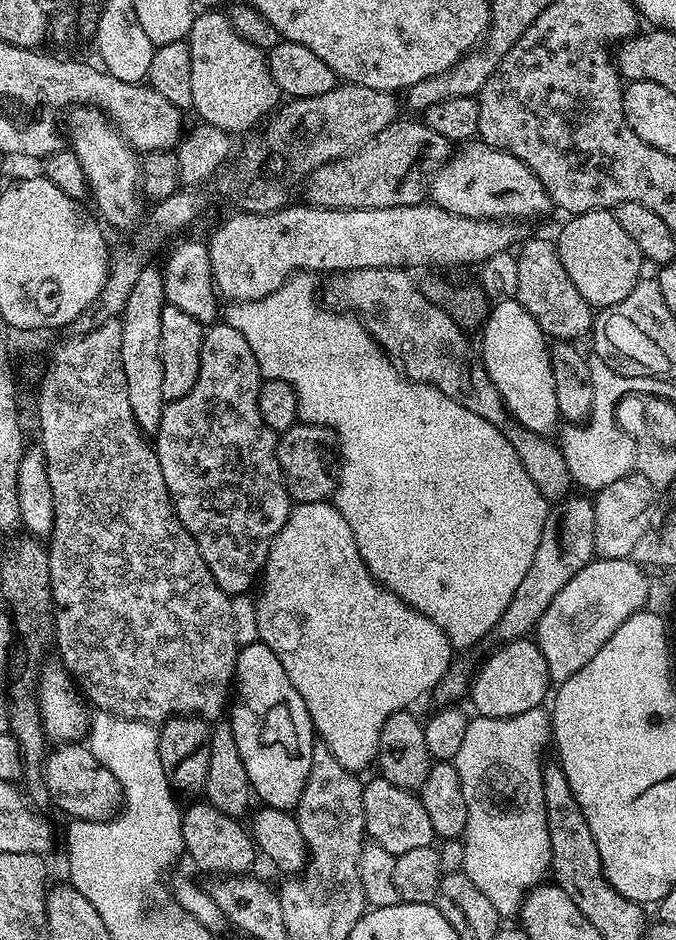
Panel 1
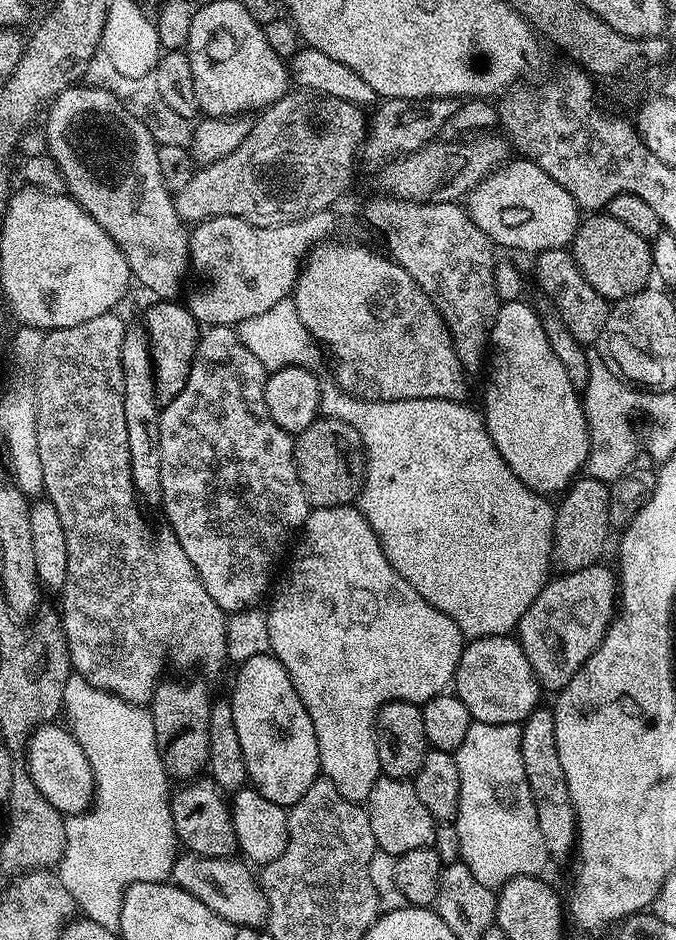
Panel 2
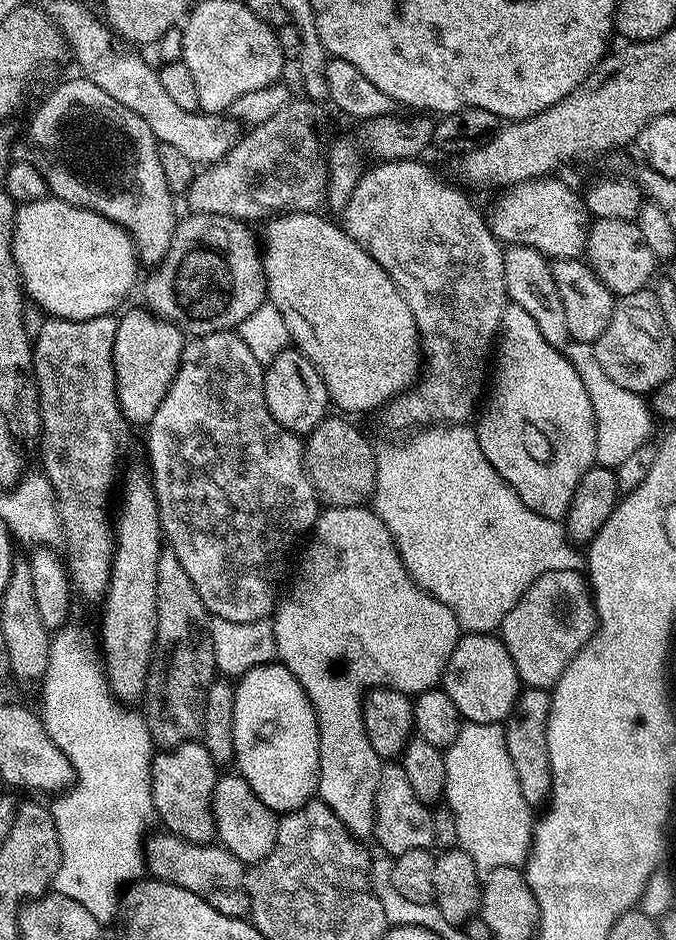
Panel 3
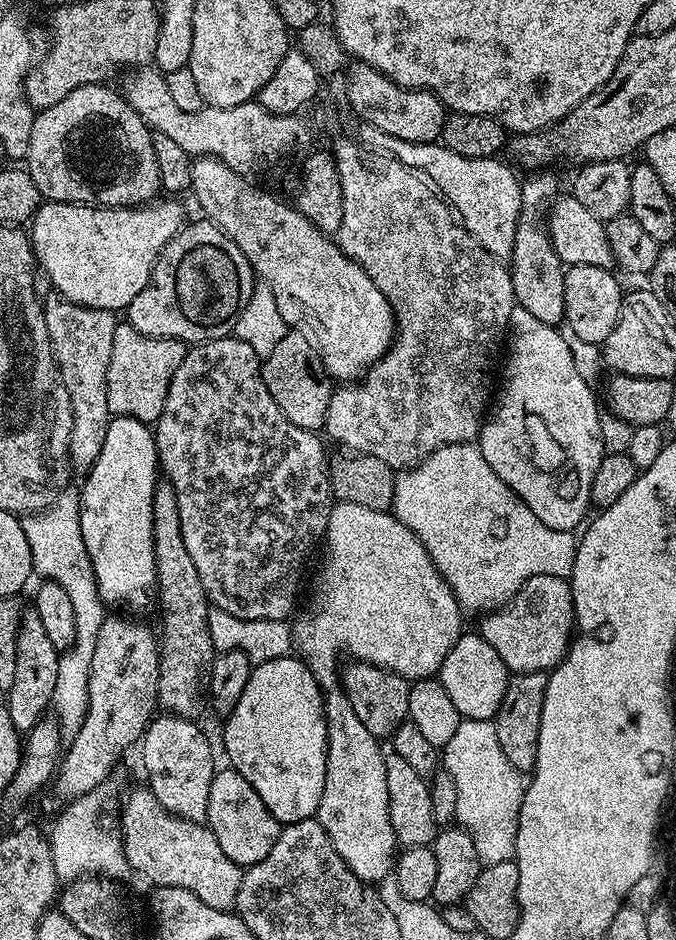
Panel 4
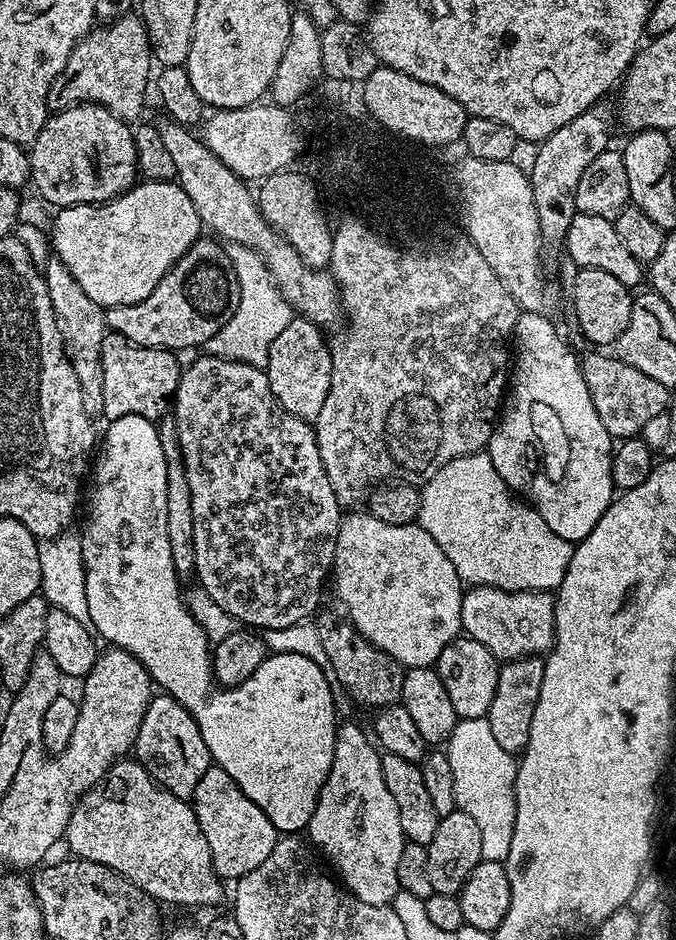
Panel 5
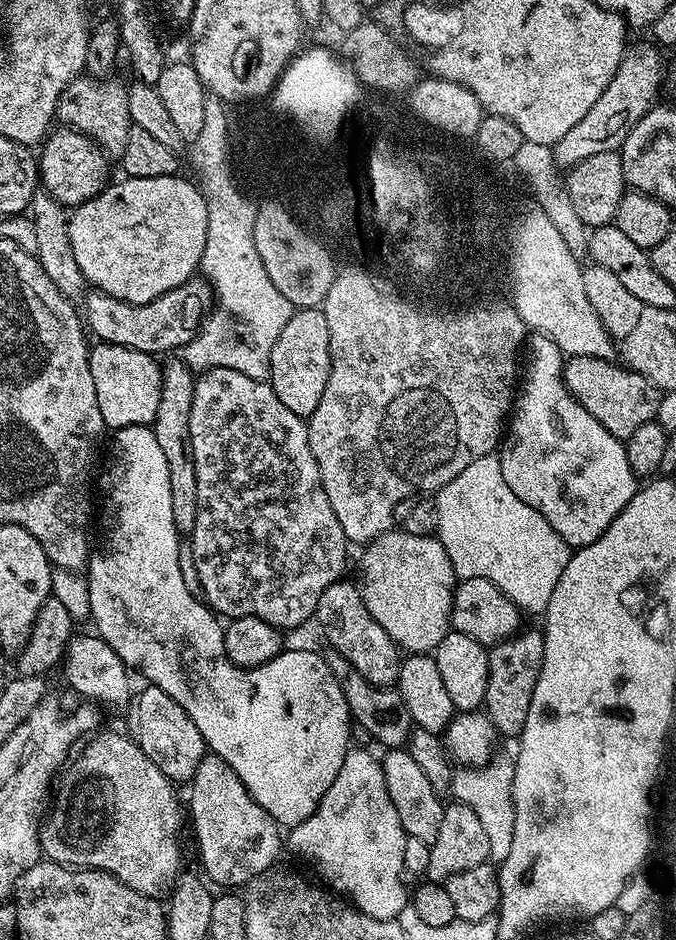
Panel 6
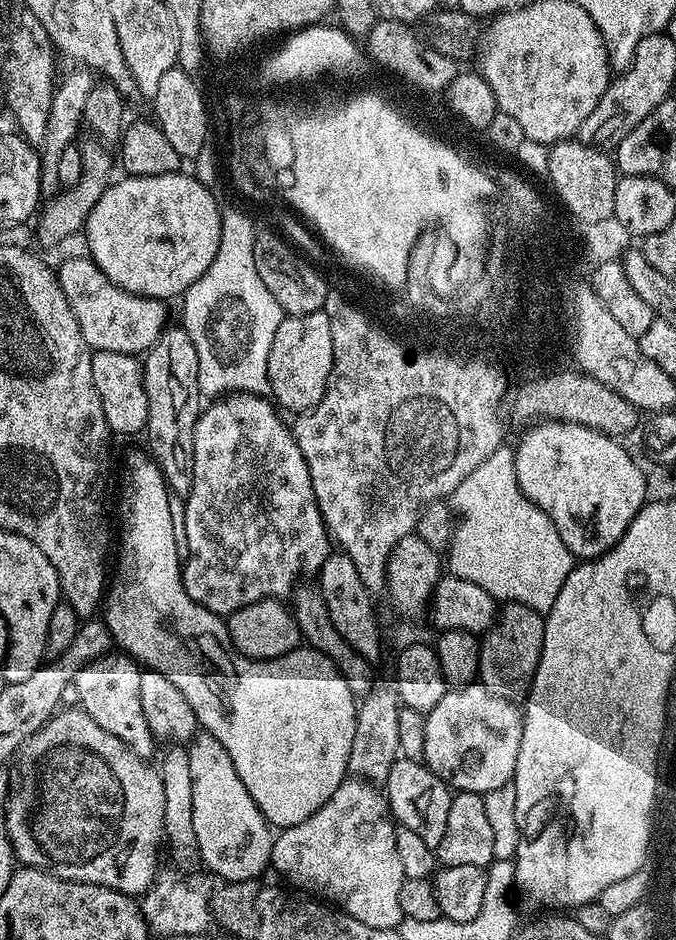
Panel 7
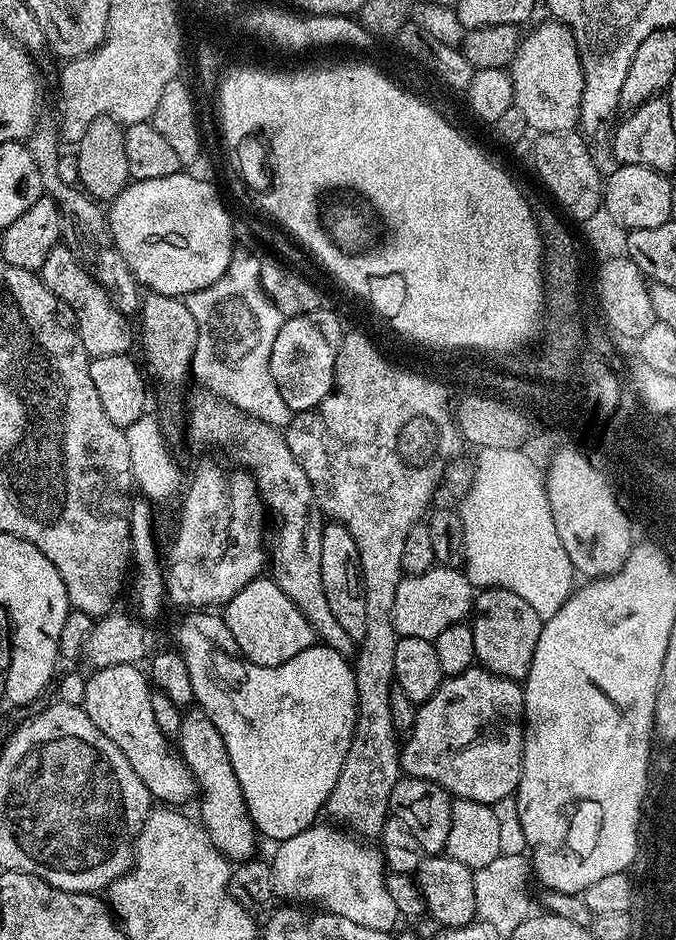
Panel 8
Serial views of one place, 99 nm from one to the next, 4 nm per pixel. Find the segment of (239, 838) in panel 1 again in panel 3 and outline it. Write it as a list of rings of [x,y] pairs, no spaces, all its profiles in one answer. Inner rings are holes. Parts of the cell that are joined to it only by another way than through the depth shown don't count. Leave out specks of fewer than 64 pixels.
[[[189,742],[186,744],[179,744],[173,748],[166,748],[157,751],[152,757],[152,797],[154,798],[154,806],[156,807],[156,814],[159,823],[164,823],[163,827],[167,831],[171,832],[173,836],[180,836],[184,840],[189,840],[195,844],[211,844],[217,839],[216,834],[216,823],[214,822],[214,814],[212,813],[212,791],[216,785],[218,779],[218,766],[210,758],[210,754],[204,749],[203,743],[200,742]]]

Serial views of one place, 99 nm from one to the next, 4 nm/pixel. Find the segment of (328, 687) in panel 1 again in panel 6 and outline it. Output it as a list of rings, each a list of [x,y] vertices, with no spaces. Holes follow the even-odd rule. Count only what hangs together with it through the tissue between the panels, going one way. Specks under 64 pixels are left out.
[[[393,530],[383,532],[379,538],[373,540],[371,544],[363,549],[364,557],[360,560],[360,580],[358,579],[358,587],[362,598],[366,602],[366,610],[370,610],[370,614],[374,618],[374,622],[378,622],[378,626],[382,626],[382,630],[386,630],[386,634],[390,634],[390,638],[405,653],[408,654],[432,654],[435,653],[438,642],[442,642],[442,638],[446,638],[446,634],[450,631],[452,623],[452,595],[456,592],[458,577],[454,566],[450,562],[450,558],[446,554],[446,550],[442,546],[442,542],[435,535],[419,536],[418,534],[410,534],[403,530]],[[349,747],[338,775],[334,782],[330,782],[330,790],[322,794],[322,802],[318,802],[314,814],[310,814],[306,822],[296,824],[287,833],[286,844],[298,855],[305,856],[316,867],[317,874],[325,880],[323,883],[333,893],[347,900],[353,908],[362,914],[370,914],[370,918],[395,920],[410,904],[409,889],[404,889],[404,855],[408,837],[404,835],[402,822],[398,822],[398,810],[394,810],[394,802],[390,802],[390,790],[386,790],[386,778],[382,774],[378,756],[356,747]]]

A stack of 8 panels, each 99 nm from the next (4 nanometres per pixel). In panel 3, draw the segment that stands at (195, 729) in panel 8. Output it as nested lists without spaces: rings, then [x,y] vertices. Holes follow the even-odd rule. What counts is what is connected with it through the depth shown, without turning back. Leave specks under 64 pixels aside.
[[[221,775],[217,779],[212,791],[212,813],[216,823],[216,834],[219,843],[234,858],[238,858],[241,864],[251,866],[264,860],[270,854],[274,842],[278,838],[278,826],[280,825],[277,813],[271,812],[250,790],[250,786],[239,776]]]

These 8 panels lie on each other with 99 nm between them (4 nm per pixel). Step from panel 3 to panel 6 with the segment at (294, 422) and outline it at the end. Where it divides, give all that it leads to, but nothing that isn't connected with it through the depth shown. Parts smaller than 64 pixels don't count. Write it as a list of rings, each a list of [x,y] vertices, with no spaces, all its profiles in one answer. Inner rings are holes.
[[[301,308],[293,311],[290,322],[278,334],[274,350],[270,354],[270,383],[274,394],[286,410],[294,410],[302,418],[314,414],[314,406],[322,399],[322,390],[330,378],[330,326],[326,326],[326,314],[320,308]]]

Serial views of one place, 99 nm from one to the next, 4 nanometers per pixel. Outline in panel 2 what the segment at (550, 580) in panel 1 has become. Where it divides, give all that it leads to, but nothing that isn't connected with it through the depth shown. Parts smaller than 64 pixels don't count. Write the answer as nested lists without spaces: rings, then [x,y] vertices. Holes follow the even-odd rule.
[[[584,474],[572,481],[566,491],[559,497],[555,505],[554,526],[552,527],[552,561],[567,574],[574,570],[588,568],[597,563],[604,552],[604,543],[608,540],[608,497],[610,488],[605,481],[595,480],[593,476]]]

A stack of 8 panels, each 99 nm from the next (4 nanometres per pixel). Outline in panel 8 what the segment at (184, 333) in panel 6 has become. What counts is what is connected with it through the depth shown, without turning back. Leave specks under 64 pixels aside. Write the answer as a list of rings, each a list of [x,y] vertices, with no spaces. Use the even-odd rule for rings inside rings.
[[[63,246],[52,248],[46,262],[38,269],[38,275],[40,281],[56,295],[57,301],[72,311],[72,316],[76,319],[75,330],[80,335],[82,346],[88,351],[89,357],[110,354],[123,356],[129,351],[132,336],[134,340],[133,321],[118,311],[108,291],[76,261],[68,248]]]

